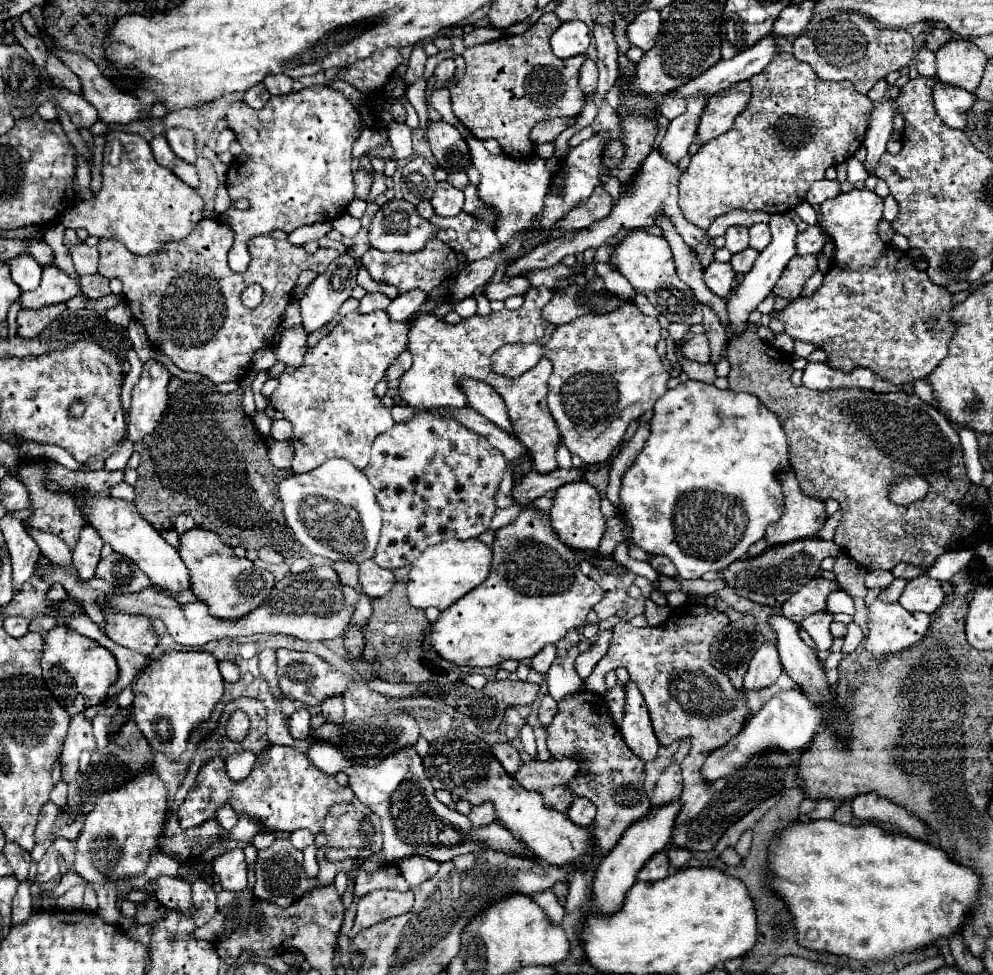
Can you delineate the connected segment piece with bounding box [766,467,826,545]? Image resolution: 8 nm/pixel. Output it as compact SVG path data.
M792 467L780 471L778 477L784 485L784 511L766 531L768 545L784 545L806 537L818 537L818 531L826 521L824 501L800 491Z

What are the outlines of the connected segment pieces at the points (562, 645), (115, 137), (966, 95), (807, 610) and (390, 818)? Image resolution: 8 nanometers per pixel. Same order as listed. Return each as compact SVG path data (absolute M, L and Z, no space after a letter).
M568 631L568 635L556 643L558 653L556 653L556 659L550 667L550 671L546 673L548 693L556 701L566 697L566 695L572 695L572 693L580 691L582 685L584 685L582 679L574 671L574 661L580 655L578 641L580 641L578 631Z
M110 131L106 133L104 143L100 191L92 199L68 207L68 211L60 215L60 221L72 229L82 227L88 231L88 235L98 239L122 241L136 255L150 255L162 249L162 245L168 241L182 241L202 219L202 211L204 201L196 189L188 187L176 175L172 175L172 171L158 165L144 137Z
M936 81L932 87L932 99L936 113L946 125L964 129L966 111L974 105L974 95L970 91L964 91L962 87L948 87L948 83Z
M816 577L810 583L806 583L798 593L788 597L788 601L782 605L782 613L786 619L800 623L808 615L826 609L826 597L836 589L838 589L836 581Z
M313 739L308 751L308 759L324 773L344 771L348 775L348 781L358 801L380 817L382 837L384 837L382 855L386 857L388 863L394 863L408 855L424 855L438 863L444 863L454 859L456 855L480 853L484 849L502 851L516 857L532 857L528 847L524 847L524 843L520 843L520 839L516 839L516 835L512 835L498 821L474 829L474 825L466 815L460 815L458 811L452 811L446 805L442 805L434 797L434 787L426 777L422 759L414 751L414 747L404 747L404 751L396 751L396 755L388 755L388 759L382 759L374 767L360 767L360 765L350 765L342 755L342 751L336 749L334 745Z

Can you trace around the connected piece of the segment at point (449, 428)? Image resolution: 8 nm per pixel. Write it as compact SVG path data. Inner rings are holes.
M430 409L418 411L408 423L396 423L384 435L378 435L372 443L370 463L364 469L382 507L382 533L374 561L386 569L398 569L410 565L428 545L454 537L470 539L484 533L496 511L494 495L506 465L504 455L494 449L488 439L460 427L460 423L448 415L440 415Z

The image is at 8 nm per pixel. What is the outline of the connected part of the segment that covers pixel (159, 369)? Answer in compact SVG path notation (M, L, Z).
M144 361L142 375L132 389L132 411L128 421L130 441L140 441L158 425L162 413L168 407L170 377L170 371L160 361Z

